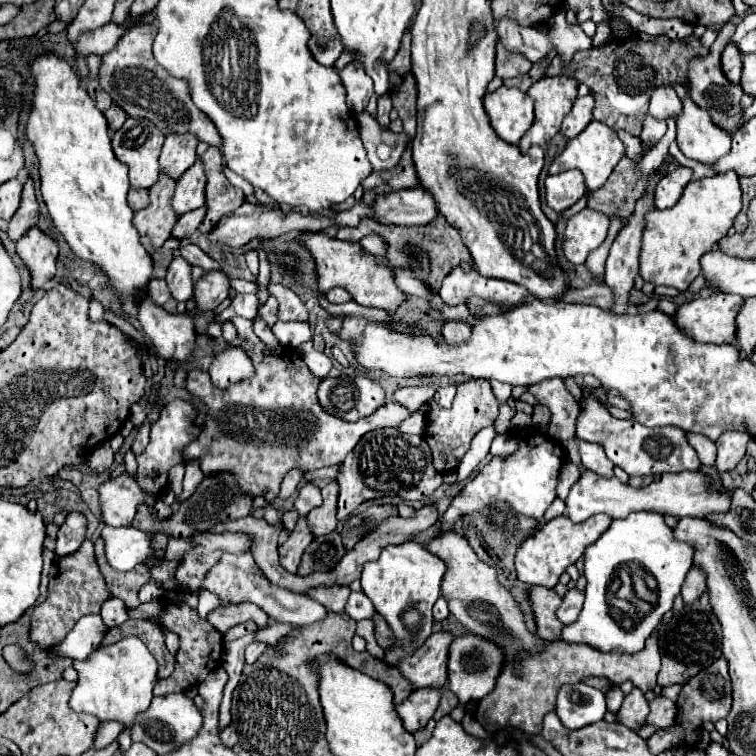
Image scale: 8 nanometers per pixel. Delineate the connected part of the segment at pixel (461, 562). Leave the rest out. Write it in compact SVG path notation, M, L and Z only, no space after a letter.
M448 531L440 537L428 541L428 551L440 557L446 563L446 573L442 579L442 597L448 601L450 613L466 625L470 633L488 637L496 641L504 649L504 669L496 681L496 687L488 697L480 699L474 719L486 731L498 731L504 727L522 729L526 735L538 735L542 731L542 717L548 711L554 711L556 703L556 689L564 683L578 683L582 677L606 677L608 681L620 685L624 681L632 681L642 693L648 693L656 687L656 675L660 671L660 649L658 639L663 630L656 637L650 637L640 653L624 653L624 651L596 651L586 645L564 645L564 643L550 643L540 641L540 649L534 645L538 639L530 633L522 621L522 611L510 597L510 593L498 583L496 569L478 561L474 549L468 541Z

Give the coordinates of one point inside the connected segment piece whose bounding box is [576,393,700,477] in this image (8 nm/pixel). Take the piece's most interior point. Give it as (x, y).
(639, 450)

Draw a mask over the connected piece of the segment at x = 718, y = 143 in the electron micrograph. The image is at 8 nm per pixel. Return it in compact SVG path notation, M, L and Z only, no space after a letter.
M690 95L682 99L682 113L676 117L676 141L686 157L706 165L730 149L730 135L714 125L708 109L698 107Z

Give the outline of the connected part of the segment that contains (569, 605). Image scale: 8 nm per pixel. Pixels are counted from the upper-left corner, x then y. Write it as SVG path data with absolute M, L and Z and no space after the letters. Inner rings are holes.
M570 589L564 599L562 605L556 609L556 617L564 623L570 625L572 621L576 621L576 617L580 615L580 605L584 603L584 593L580 593L578 589Z

